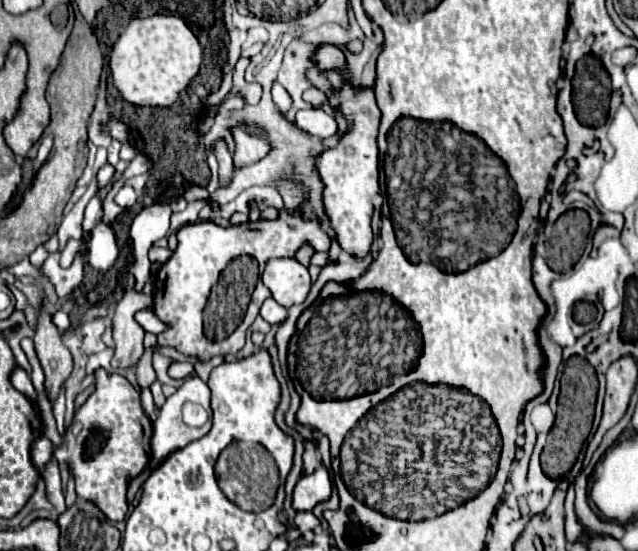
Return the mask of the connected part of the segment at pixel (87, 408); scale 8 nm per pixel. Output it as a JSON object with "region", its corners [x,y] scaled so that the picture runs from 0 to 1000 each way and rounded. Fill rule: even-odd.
{"region":[[[163,668],[147,675],[150,711],[119,744],[97,809],[85,817],[91,838],[103,838],[119,871],[119,897],[144,907],[172,944],[194,944],[201,929],[197,886],[235,835],[238,770],[219,737],[219,711],[185,679],[169,679]],[[204,806],[204,824],[194,817]]]}

